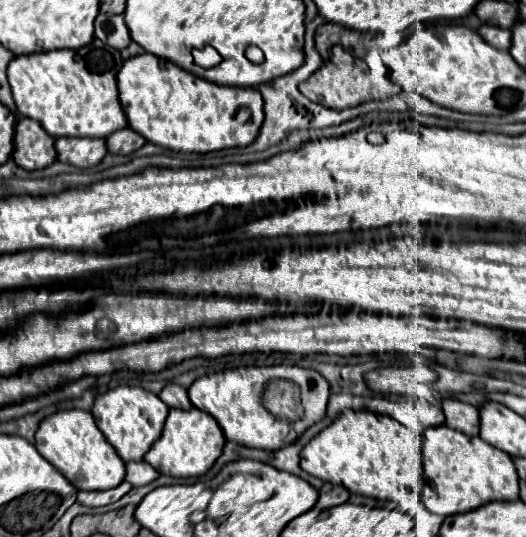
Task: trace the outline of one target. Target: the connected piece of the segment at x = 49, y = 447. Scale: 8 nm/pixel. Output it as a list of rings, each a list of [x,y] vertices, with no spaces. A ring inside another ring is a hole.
[[[60,410],[44,418],[36,432],[36,448],[78,490],[108,490],[118,486],[126,476],[124,460],[120,460],[114,446],[104,438],[86,410]]]

